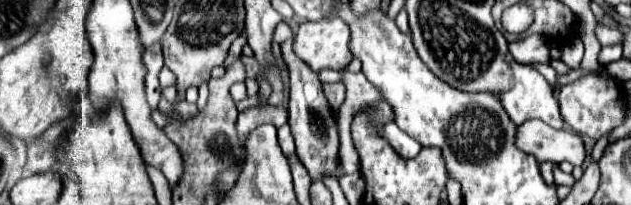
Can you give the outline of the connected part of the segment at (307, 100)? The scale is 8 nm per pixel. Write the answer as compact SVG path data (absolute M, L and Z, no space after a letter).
M287 40L281 44L285 64L291 74L291 98L289 98L289 126L295 136L297 144L297 156L307 168L309 176L313 180L325 178L325 176L337 176L339 172L339 136L337 136L337 118L333 118L333 110L323 94L323 86L319 82L319 76L309 70L293 52L293 40Z

